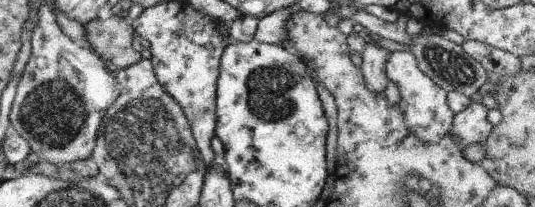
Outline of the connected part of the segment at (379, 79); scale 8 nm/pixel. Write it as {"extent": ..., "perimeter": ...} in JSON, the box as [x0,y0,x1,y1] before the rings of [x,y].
{"extent":[361,36,390,94],"perimeter":[[[373,36],[367,38],[368,42],[361,53],[363,59],[361,71],[369,90],[375,94],[382,94],[383,92],[385,93],[389,82],[386,66],[389,61],[390,52],[382,48],[380,44],[376,44]]]}

